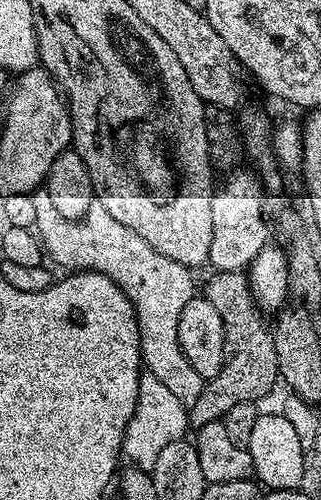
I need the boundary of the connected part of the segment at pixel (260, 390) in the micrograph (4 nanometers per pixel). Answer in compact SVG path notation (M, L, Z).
M221 268L213 273L205 282L203 296L211 300L211 305L217 311L221 310L219 316L225 314L225 355L219 376L208 379L203 392L188 407L188 425L193 428L222 421L225 414L235 408L235 404L260 403L261 398L268 396L269 389L279 382L273 335L270 327L265 327L261 319L264 317L258 311L257 301L253 299L248 273L241 268Z

